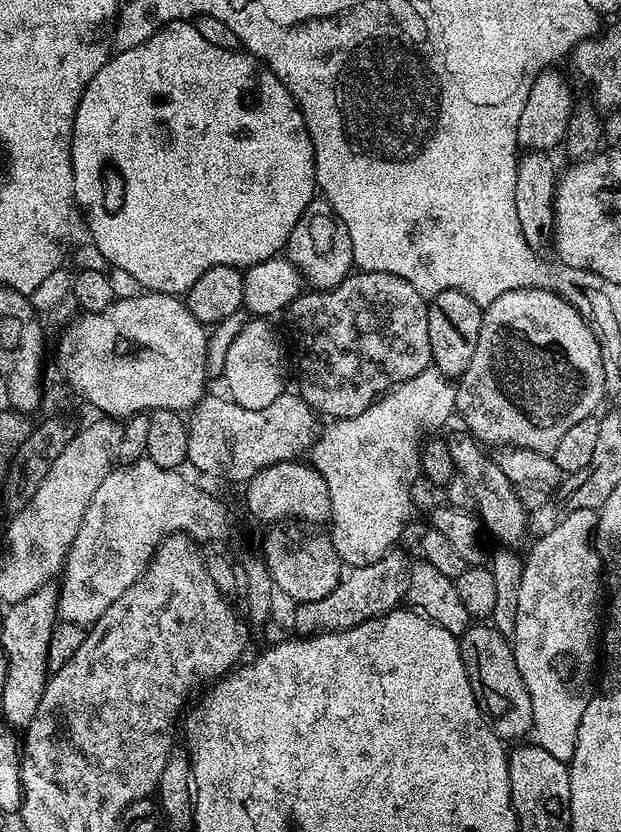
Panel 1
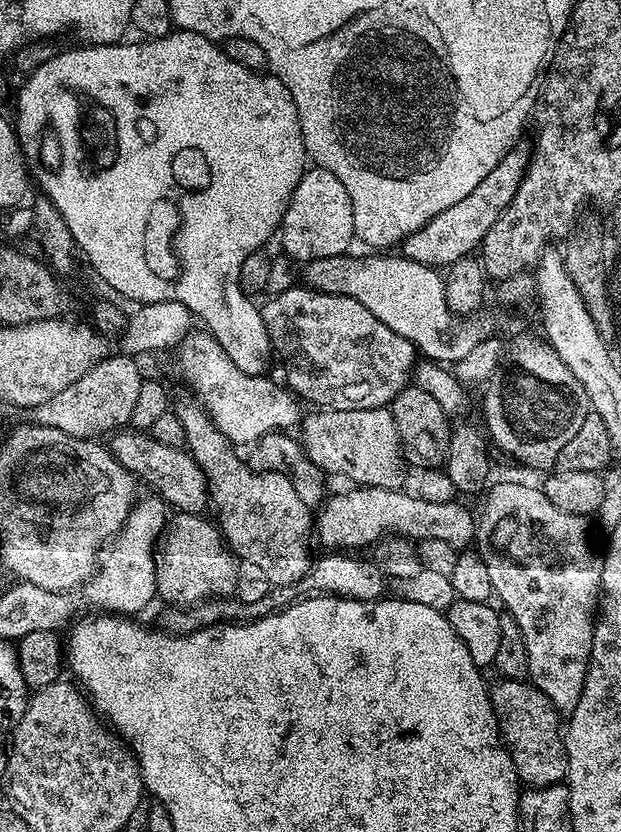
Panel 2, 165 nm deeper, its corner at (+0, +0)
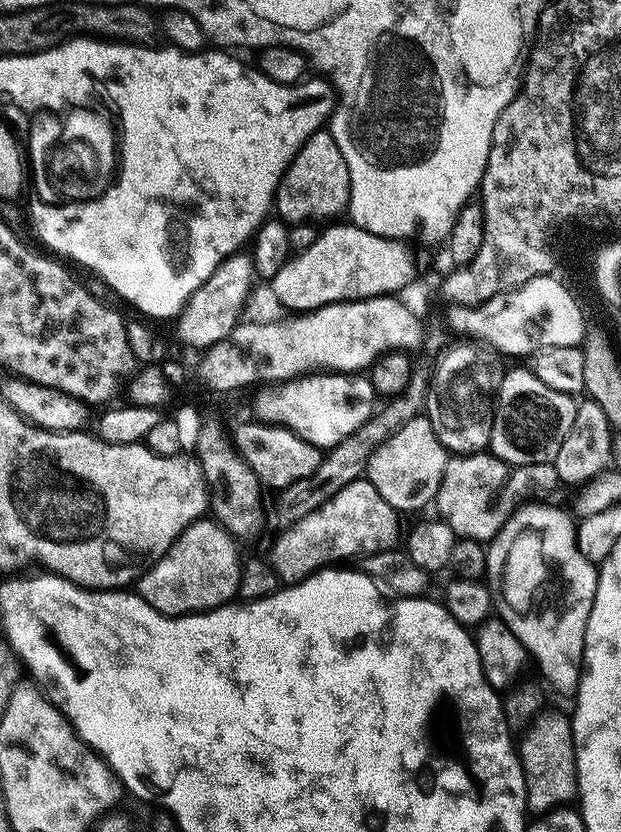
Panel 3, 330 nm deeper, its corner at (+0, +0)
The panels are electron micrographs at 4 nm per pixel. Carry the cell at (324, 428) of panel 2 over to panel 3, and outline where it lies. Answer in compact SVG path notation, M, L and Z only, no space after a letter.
M421 414L403 424L372 451L366 478L392 508L406 514L416 512L435 501L449 459L450 454L434 434L434 426L430 426L427 415Z

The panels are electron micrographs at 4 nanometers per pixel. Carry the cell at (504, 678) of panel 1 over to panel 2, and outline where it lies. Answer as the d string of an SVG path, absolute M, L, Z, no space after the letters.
M500 678L496 681L496 685L491 685L488 697L494 706L494 714L500 727L500 739L508 749L519 783L529 788L545 788L561 783L568 774L568 749L562 735L562 713L556 709L554 702L550 702L550 698L546 698L546 694L542 694L542 690L538 690L536 685L527 679Z

